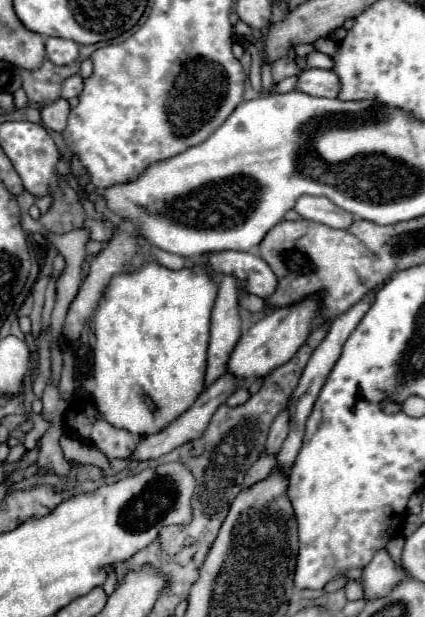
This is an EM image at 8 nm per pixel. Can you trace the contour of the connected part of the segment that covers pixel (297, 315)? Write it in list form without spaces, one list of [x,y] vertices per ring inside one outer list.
[[[306,298],[294,306],[288,308],[278,308],[270,314],[266,314],[264,318],[256,320],[238,340],[238,344],[234,346],[230,358],[228,358],[228,374],[236,376],[236,380],[242,386],[250,386],[250,382],[266,378],[272,368],[288,362],[296,350],[304,344],[304,340],[308,338],[310,330],[312,330],[312,320],[318,316],[318,300]]]

